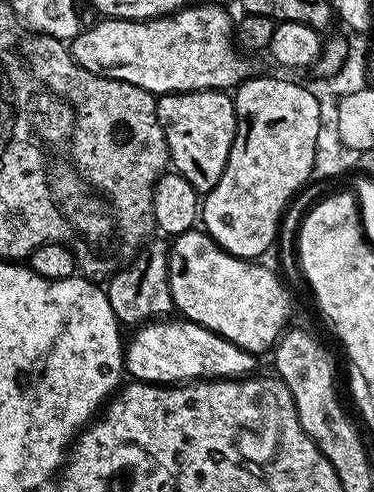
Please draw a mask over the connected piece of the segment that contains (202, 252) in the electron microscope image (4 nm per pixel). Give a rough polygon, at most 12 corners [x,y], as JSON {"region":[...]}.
{"region":[[202,229],[174,235],[175,310],[262,356],[291,318],[280,275]]}

